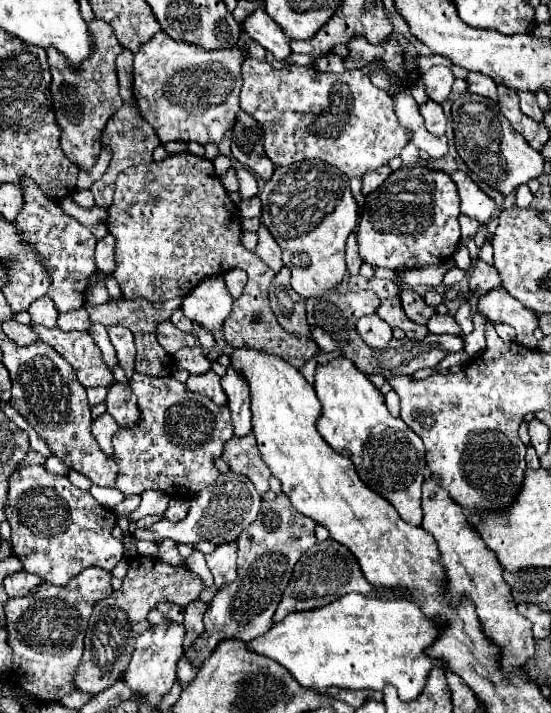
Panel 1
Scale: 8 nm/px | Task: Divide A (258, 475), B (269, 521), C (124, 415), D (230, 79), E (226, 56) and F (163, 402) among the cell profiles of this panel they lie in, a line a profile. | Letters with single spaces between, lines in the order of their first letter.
A
B
C
D E
F

